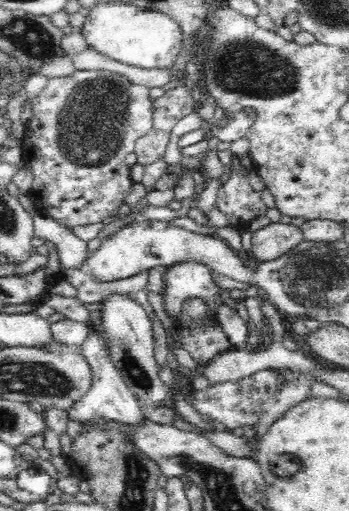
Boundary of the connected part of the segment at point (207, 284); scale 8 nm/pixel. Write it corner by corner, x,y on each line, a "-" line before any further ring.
176,261
169,265
165,271
165,290
163,294
166,314
176,320
181,313
182,303
192,297
200,297
200,299
205,300
210,312
214,313
220,304
216,302
219,296
219,288
212,279
212,272
213,270
201,261

